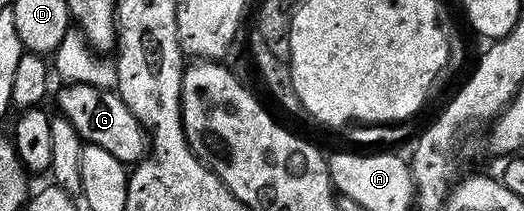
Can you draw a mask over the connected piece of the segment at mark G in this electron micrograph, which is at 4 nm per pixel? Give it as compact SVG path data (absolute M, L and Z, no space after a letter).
M64 84L59 93L58 112L67 117L80 138L86 144L100 145L113 155L113 159L124 163L138 163L149 149L149 133L139 120L129 111L129 107L119 98L118 92L99 89L97 86Z

